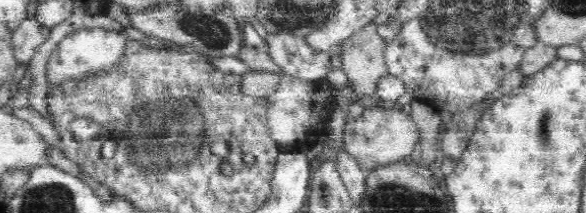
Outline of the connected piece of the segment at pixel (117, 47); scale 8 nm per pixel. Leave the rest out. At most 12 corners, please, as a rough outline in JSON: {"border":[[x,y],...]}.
{"border":[[85,29],[49,57],[49,83],[102,70],[121,55],[126,35]]}

